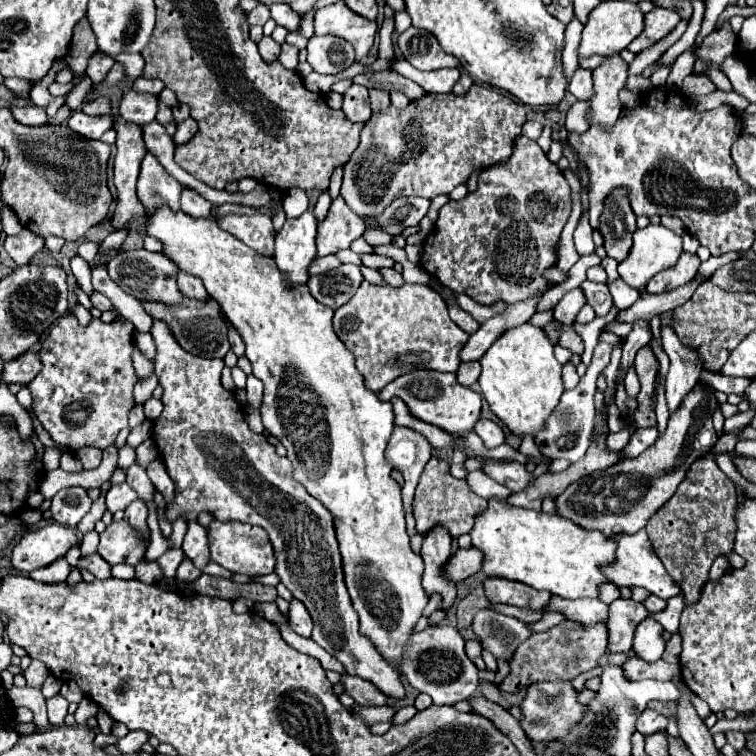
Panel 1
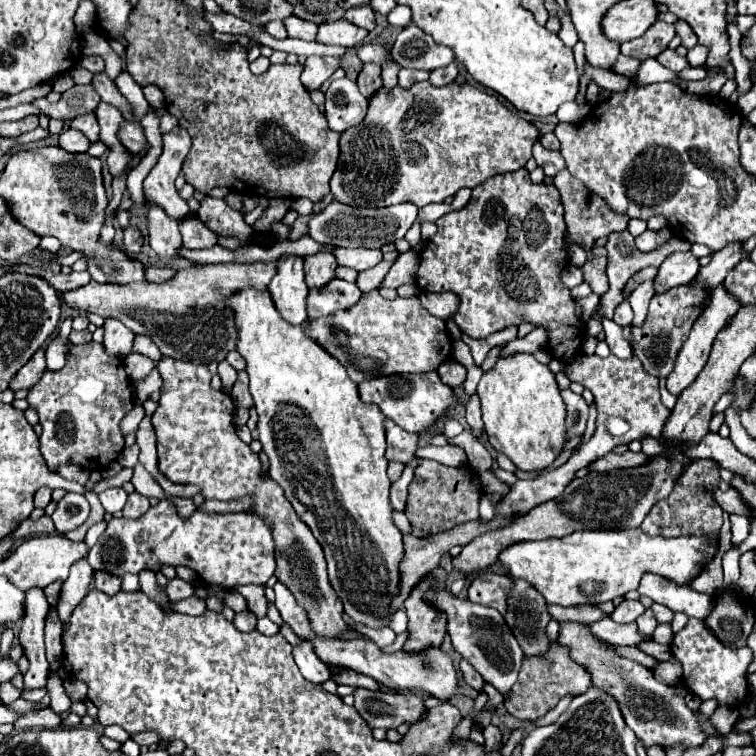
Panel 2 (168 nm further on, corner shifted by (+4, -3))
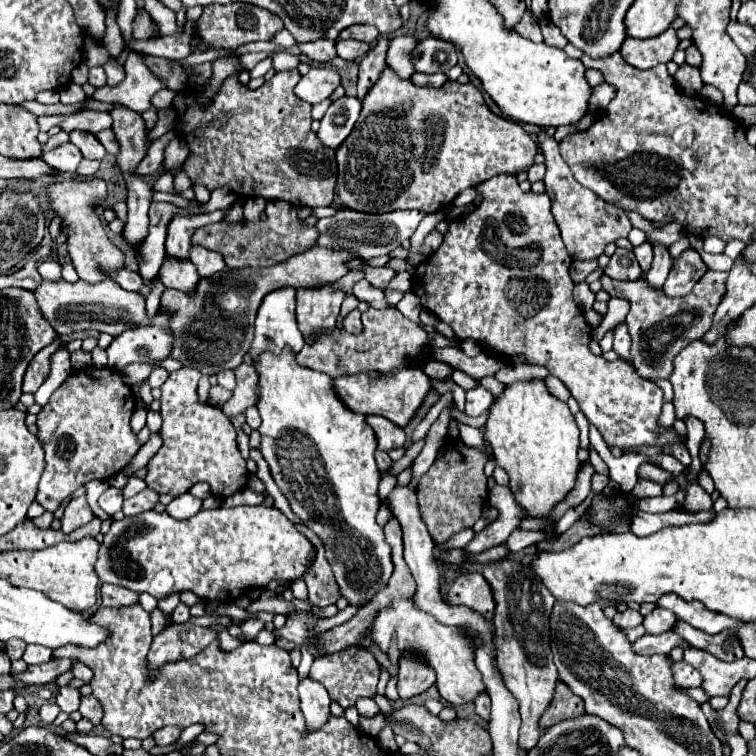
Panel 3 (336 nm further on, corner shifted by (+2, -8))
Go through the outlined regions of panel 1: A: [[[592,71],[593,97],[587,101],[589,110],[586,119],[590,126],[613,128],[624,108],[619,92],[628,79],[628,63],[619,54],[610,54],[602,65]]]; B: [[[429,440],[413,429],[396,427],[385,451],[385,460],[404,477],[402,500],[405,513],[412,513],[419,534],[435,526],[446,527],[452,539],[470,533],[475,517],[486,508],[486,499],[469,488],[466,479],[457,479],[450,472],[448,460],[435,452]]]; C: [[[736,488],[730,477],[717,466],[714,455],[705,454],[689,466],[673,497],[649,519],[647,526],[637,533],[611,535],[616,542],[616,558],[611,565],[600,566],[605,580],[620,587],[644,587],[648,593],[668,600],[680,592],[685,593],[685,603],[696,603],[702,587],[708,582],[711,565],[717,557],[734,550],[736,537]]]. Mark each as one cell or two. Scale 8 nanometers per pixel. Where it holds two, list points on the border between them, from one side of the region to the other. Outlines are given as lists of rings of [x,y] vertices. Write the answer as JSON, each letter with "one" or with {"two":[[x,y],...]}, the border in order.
{"A":"one","B":{"two":[[434,452],[420,472],[414,490],[413,513]]},"C":{"two":[[645,528],[654,553],[681,591]]}}

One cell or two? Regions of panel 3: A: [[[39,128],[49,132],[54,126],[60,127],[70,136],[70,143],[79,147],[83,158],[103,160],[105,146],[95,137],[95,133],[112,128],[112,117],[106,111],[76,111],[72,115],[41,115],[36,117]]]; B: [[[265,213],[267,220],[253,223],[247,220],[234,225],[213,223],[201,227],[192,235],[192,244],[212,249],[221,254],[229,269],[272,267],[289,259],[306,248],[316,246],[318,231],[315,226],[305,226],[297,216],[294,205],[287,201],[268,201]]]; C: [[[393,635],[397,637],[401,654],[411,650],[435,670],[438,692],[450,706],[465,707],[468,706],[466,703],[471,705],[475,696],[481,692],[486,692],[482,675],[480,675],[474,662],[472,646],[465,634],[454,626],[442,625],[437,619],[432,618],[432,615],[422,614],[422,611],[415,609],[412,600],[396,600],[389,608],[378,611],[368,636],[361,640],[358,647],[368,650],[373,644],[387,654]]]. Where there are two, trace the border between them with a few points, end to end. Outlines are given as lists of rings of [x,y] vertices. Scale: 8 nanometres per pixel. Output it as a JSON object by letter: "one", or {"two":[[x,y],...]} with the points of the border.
{"A":{"two":[[68,134],[73,129],[79,128],[88,130],[94,135]]},"B":"one","C":"one"}

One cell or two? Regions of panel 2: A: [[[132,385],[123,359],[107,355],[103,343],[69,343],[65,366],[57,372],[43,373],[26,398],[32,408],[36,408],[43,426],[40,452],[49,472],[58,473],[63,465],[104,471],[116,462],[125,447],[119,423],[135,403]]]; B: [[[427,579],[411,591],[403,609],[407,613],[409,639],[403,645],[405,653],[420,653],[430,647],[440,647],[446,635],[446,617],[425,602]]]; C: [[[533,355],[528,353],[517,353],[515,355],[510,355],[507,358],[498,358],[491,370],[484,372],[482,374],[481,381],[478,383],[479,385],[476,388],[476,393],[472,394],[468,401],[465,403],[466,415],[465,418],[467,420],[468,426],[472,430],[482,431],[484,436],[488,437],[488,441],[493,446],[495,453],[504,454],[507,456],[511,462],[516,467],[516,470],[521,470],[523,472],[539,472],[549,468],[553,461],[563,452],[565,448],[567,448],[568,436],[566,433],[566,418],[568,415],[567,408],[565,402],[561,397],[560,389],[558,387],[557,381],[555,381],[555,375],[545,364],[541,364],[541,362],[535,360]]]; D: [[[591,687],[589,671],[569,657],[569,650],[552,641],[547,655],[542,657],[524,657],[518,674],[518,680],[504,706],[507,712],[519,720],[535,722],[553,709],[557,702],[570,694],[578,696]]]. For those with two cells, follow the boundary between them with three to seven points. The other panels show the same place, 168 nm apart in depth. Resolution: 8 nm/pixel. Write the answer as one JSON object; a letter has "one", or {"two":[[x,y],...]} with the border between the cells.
{"A":"one","B":"one","C":{"two":[[477,393],[480,412],[483,431]]},"D":"one"}

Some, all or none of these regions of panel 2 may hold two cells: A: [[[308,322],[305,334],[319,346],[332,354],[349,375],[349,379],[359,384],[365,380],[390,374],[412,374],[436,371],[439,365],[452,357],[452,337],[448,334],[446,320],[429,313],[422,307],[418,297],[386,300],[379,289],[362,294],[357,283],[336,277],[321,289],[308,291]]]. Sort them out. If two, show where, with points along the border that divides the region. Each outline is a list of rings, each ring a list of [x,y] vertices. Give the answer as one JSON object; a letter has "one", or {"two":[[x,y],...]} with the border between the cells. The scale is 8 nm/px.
{"A":{"two":[[362,294],[347,309],[337,310],[309,320]]}}

